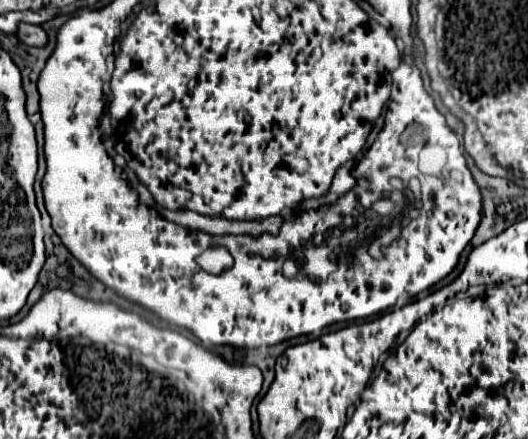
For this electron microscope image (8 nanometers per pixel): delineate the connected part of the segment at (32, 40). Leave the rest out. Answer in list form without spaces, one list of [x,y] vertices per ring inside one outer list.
[[[21,22],[17,28],[17,38],[25,42],[27,46],[45,46],[47,44],[47,34],[41,26],[35,24],[25,24]]]

